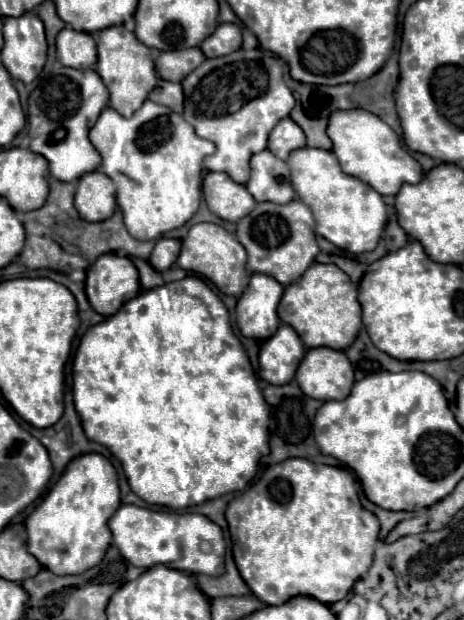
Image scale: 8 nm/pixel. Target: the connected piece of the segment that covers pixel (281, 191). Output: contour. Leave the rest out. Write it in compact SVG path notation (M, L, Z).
M262 150L252 156L250 166L252 174L246 188L256 202L288 204L294 198L290 170L284 160L272 156L272 152L268 150Z

